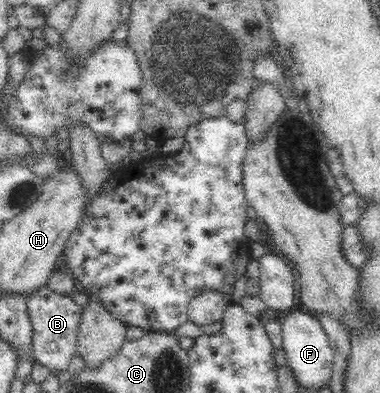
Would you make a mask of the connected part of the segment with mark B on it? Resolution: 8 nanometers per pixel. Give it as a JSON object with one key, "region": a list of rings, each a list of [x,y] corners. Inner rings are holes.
{"region":[[[47,285],[28,295],[27,314],[33,331],[32,349],[35,362],[50,368],[53,373],[61,374],[67,370],[71,356],[78,352],[78,326],[83,310],[84,307],[77,304],[71,296],[59,294]]]}

